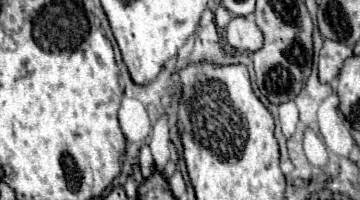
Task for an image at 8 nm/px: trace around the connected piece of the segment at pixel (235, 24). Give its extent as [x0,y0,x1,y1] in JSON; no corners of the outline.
[226,18,264,52]

